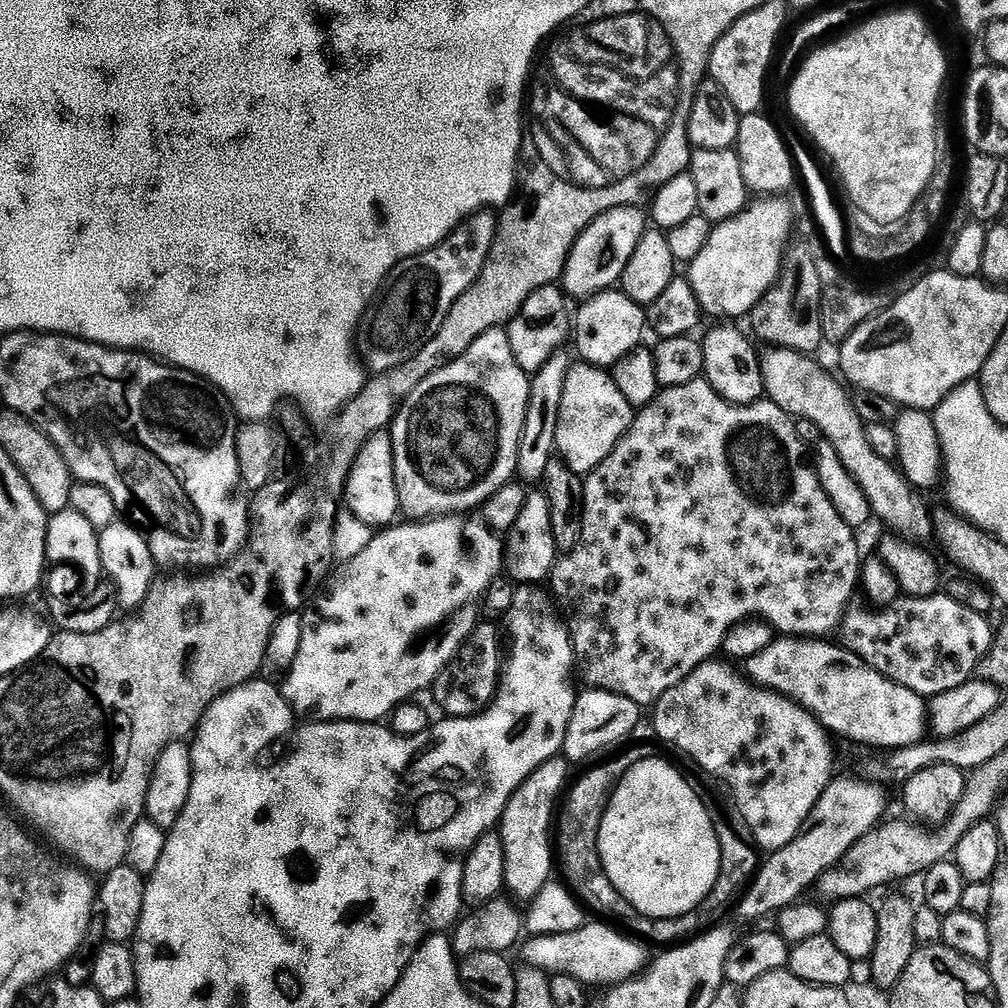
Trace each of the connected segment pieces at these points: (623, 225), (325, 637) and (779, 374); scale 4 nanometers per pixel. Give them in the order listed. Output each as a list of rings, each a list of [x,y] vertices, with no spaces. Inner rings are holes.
[[[617,207],[613,212],[605,212],[603,216],[599,216],[576,239],[570,250],[562,277],[563,291],[569,297],[593,298],[615,289],[626,270],[626,262],[630,262],[638,242],[646,235],[647,228],[644,227],[649,227],[649,224],[649,217],[642,208]]]
[[[460,514],[441,516],[419,522],[400,522],[391,528],[377,531],[366,546],[366,550],[362,550],[362,554],[358,554],[354,559],[347,561],[343,565],[345,568],[340,573],[337,571],[331,577],[330,583],[327,585],[327,588],[329,587],[328,593],[317,602],[316,612],[305,611],[303,613],[302,646],[298,652],[298,658],[292,664],[290,673],[287,675],[288,681],[282,684],[284,701],[292,707],[293,713],[297,717],[308,716],[304,718],[311,718],[316,722],[335,722],[337,720],[383,721],[380,719],[383,716],[384,719],[391,717],[399,704],[407,704],[416,698],[420,692],[431,689],[434,685],[432,683],[448,667],[451,669],[461,659],[460,651],[463,650],[464,643],[475,634],[476,623],[480,620],[480,599],[483,601],[489,595],[494,585],[501,579],[500,571],[504,568],[504,544],[500,541],[503,539],[483,519],[468,519],[472,518],[465,518]]]
[[[785,352],[772,354],[776,356],[764,356],[762,367],[764,370],[764,383],[767,391],[784,392],[784,396],[775,397],[774,402],[783,412],[795,418],[797,421],[809,420],[818,431],[824,435],[823,439],[830,446],[834,446],[834,450],[838,454],[838,458],[842,458],[842,466],[846,466],[846,470],[850,470],[850,474],[854,478],[854,482],[858,482],[858,486],[862,486],[862,490],[866,494],[866,498],[872,507],[872,515],[877,521],[888,527],[889,533],[895,534],[899,539],[905,542],[920,542],[916,540],[924,540],[932,532],[932,516],[928,513],[928,508],[924,505],[924,500],[919,491],[908,483],[908,479],[904,477],[904,473],[893,461],[883,460],[874,454],[872,447],[868,442],[868,429],[860,416],[857,415],[853,401],[848,401],[846,393],[840,389],[839,384],[830,376],[827,376],[818,365],[815,364],[811,355],[802,352]]]

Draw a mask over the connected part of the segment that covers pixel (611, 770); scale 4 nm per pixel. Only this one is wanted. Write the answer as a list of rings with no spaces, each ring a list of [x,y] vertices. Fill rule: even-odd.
[[[620,756],[609,764],[600,764],[592,768],[576,785],[567,789],[562,811],[558,816],[558,827],[554,832],[554,848],[558,853],[558,868],[564,871],[563,879],[569,889],[576,883],[588,892],[588,896],[600,896],[604,900],[604,888],[611,886],[610,878],[604,873],[598,852],[598,830],[604,817],[606,806],[612,797],[612,791],[620,784],[620,779],[630,767],[630,760]],[[568,800],[568,801],[567,801]],[[564,812],[564,813],[563,813]],[[560,828],[560,829],[559,829]]]

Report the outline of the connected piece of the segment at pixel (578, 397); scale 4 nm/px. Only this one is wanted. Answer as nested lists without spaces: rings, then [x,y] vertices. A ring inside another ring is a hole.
[[[583,362],[575,363],[562,394],[562,410],[558,418],[556,451],[569,471],[587,478],[599,464],[604,464],[620,441],[628,434],[634,409],[622,394],[615,379],[607,371]],[[609,376],[609,377],[608,377]]]

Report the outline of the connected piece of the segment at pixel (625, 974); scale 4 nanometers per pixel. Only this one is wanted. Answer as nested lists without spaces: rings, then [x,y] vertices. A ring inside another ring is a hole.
[[[588,922],[579,932],[567,932],[557,936],[532,936],[523,941],[519,949],[520,956],[529,964],[529,969],[549,977],[565,976],[585,986],[624,984],[645,971],[650,955],[648,956],[647,950],[643,948],[645,945],[639,939],[623,931],[615,932],[611,928],[613,925],[608,924]]]

